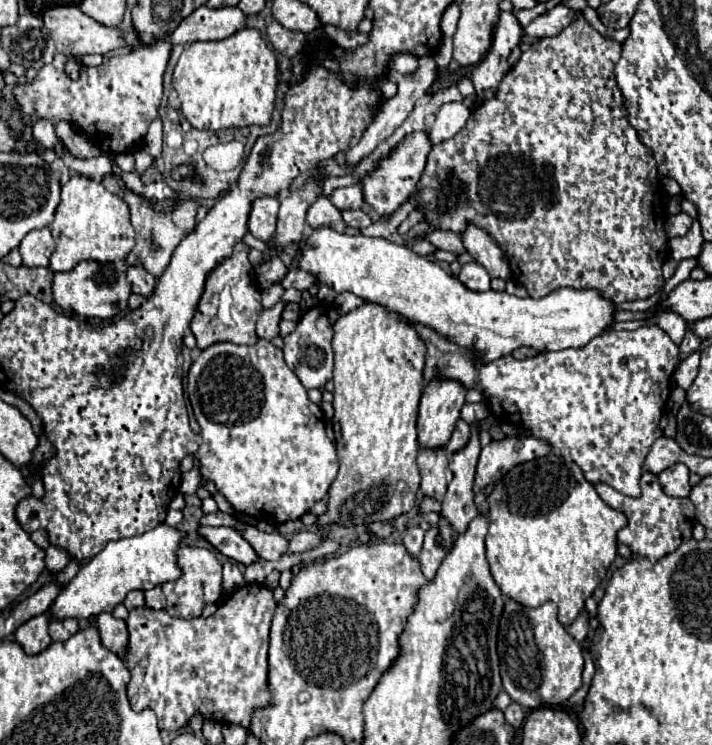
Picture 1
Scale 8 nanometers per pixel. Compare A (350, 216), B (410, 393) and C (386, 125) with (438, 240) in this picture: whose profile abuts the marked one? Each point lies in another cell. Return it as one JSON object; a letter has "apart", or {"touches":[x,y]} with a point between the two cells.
{"A":"apart","B":"apart","C":"apart"}

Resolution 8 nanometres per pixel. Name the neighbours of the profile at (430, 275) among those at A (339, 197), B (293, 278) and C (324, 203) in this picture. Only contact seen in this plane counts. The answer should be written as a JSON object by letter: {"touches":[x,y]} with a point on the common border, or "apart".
{"A":"apart","B":{"touches":[308,272]},"C":{"touches":[328,227]}}

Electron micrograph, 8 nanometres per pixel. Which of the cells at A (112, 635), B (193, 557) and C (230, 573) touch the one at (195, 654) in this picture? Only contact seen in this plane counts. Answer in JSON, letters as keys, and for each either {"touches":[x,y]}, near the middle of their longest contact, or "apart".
{"A":{"touches":[127,638]},"B":{"touches":[181,617]},"C":{"touches":[237,589]}}

